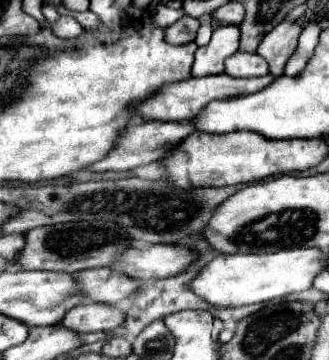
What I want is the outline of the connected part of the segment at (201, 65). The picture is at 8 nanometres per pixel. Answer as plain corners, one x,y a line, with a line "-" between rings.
219,26
213,30
211,42
197,50
193,76
223,74
225,60
239,48
239,26

